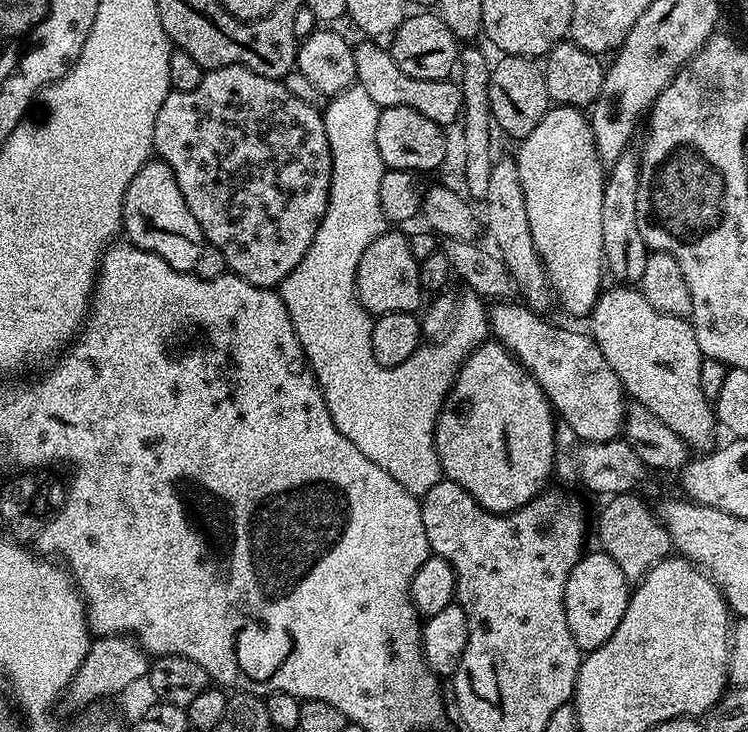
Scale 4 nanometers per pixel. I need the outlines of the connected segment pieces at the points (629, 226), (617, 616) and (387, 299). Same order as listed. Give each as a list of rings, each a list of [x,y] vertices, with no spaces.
[[[625,150],[618,158],[618,162],[610,165],[610,171],[607,173],[604,181],[604,193],[602,194],[602,250],[604,251],[604,262],[606,265],[606,272],[609,277],[613,276],[613,281],[619,282],[624,286],[639,285],[642,274],[646,270],[646,258],[648,257],[650,249],[646,246],[646,242],[642,238],[642,230],[638,230],[638,186],[640,185],[640,157],[635,151]]]
[[[599,550],[585,551],[574,570],[568,572],[564,605],[566,606],[566,626],[570,626],[570,634],[574,634],[574,642],[581,653],[587,654],[601,648],[618,630],[618,622],[626,614],[630,582],[618,570],[618,562]]]
[[[385,230],[378,238],[374,238],[374,242],[370,242],[370,246],[366,246],[366,250],[362,250],[356,271],[356,296],[373,317],[395,312],[416,312],[421,307],[420,266],[414,254],[410,254],[410,242],[405,233],[400,233],[400,230]]]

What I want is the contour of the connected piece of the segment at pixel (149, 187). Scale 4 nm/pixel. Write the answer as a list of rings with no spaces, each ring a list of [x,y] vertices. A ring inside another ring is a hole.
[[[150,158],[134,178],[130,178],[122,214],[122,232],[131,243],[150,254],[158,254],[158,258],[174,266],[174,270],[192,272],[206,241],[202,226],[198,226],[198,218],[190,214],[190,206],[186,206],[186,198],[182,198],[182,190],[178,190],[178,178],[174,178],[174,170],[170,170],[168,164],[159,158]]]

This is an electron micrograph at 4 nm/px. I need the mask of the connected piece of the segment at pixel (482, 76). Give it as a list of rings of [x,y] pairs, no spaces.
[[[464,46],[458,52],[458,83],[464,99],[462,125],[464,124],[464,180],[468,183],[467,195],[473,201],[483,201],[486,186],[490,184],[490,170],[494,163],[492,156],[492,132],[494,121],[490,110],[490,59],[480,48]]]

